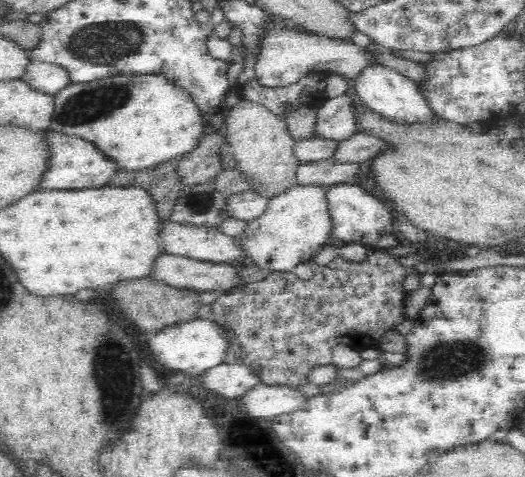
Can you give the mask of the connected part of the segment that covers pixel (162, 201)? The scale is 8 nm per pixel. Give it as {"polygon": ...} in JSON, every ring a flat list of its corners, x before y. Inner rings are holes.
{"polygon":[[167,161,150,169,140,171,120,171,109,180,110,185,126,188,127,185,141,185,148,189,157,201,157,211,161,218,169,220,178,197,185,186,178,173,176,161]]}

